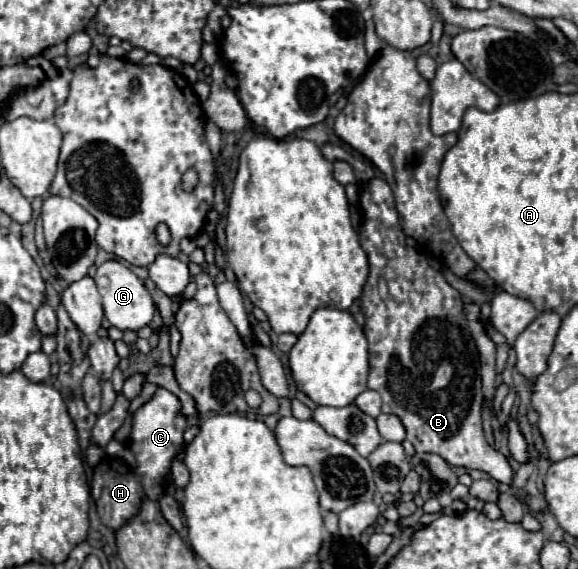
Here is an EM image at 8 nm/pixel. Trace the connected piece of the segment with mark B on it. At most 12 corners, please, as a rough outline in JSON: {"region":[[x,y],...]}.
{"region":[[361,195],[369,389],[417,453],[513,487],[461,295]]}

